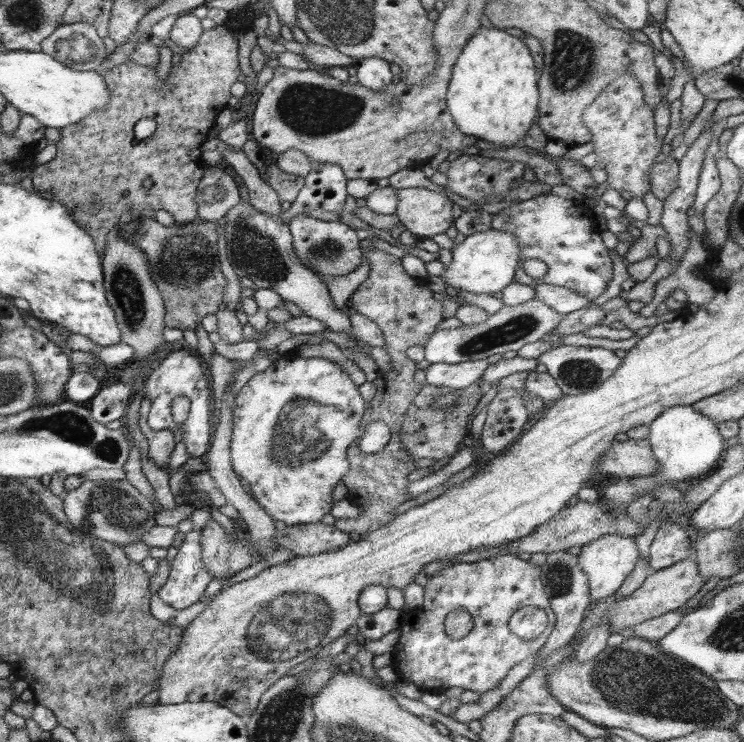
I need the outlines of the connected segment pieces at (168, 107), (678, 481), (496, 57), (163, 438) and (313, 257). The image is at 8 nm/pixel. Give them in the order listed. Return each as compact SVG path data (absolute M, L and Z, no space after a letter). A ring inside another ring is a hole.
M235 24L203 30L197 46L181 54L181 62L173 70L169 70L163 82L155 78L155 68L139 66L129 60L125 64L113 66L111 70L105 70L103 72L105 86L111 92L109 106L105 106L105 110L93 114L91 118L85 118L81 124L61 128L61 136L55 142L57 146L55 158L31 168L33 190L51 192L55 202L61 202L65 208L69 208L69 214L73 216L73 220L77 220L77 226L85 230L85 234L89 234L89 238L97 246L97 252L103 254L109 232L121 218L125 206L133 206L135 210L143 208L149 212L165 210L167 214L173 216L175 224L189 224L197 216L193 192L201 180L203 162L187 156L187 152L203 142L217 114L225 108L225 102L231 96L229 86L237 82L237 76L241 74L237 30L239 28ZM141 118L153 120L157 128L151 136L137 140L133 136L133 126ZM145 178L153 182L151 188L147 190L141 188L141 180Z
M673 406L669 410L663 410L663 414L659 414L647 428L649 428L649 436L645 440L651 446L655 468L651 474L621 478L619 482L605 486L601 490L599 502L609 506L611 510L613 508L625 510L629 504L633 504L637 498L643 498L645 494L653 496L655 500L655 490L661 486L685 490L687 486L691 486L691 482L709 476L717 468L717 464L721 462L721 454L725 452L723 448L725 438L719 434L717 422L699 414L693 406Z
M493 24L491 28L479 26L477 32L469 38L467 46L463 48L463 52L459 54L453 66L451 82L447 88L447 108L463 134L477 136L479 140L495 142L501 146L513 146L517 144L517 140L523 138L533 118L539 116L539 90L537 90L537 74L533 68L533 58L529 48L523 44L521 38L511 36L503 30L505 28Z
M143 400L139 404L139 428L141 428L141 434L147 438L147 444L149 444L149 462L159 466L159 464L167 462L169 452L173 450L173 446L177 442L175 442L171 430L153 430L151 426L147 426L149 410L151 410L149 400Z
M309 216L291 218L287 228L293 236L293 256L307 270L311 270L311 274L319 276L321 282L325 278L341 278L345 274L353 274L357 266L361 266L361 242L353 228L341 222L323 222Z

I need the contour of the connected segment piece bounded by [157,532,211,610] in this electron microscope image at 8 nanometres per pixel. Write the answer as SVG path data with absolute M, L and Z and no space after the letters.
M187 532L171 562L167 582L157 590L157 596L175 610L187 608L199 600L209 576L201 562L201 532Z

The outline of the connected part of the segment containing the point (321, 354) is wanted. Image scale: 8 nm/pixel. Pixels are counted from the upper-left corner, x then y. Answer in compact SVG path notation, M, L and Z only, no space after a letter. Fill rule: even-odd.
M325 340L325 342L315 344L315 346L305 346L305 344L303 344L303 346L297 346L295 354L297 354L299 358L323 358L323 360L333 362L335 366L341 368L341 372L347 376L347 380L349 380L353 386L361 386L361 384L365 382L365 374L357 368L355 362L347 360L347 358L343 356L343 352L339 350L339 346L333 344L333 342L327 342L327 340Z

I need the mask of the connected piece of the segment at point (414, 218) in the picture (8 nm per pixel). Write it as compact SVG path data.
M397 188L397 220L419 240L445 234L453 224L451 202L427 188Z

